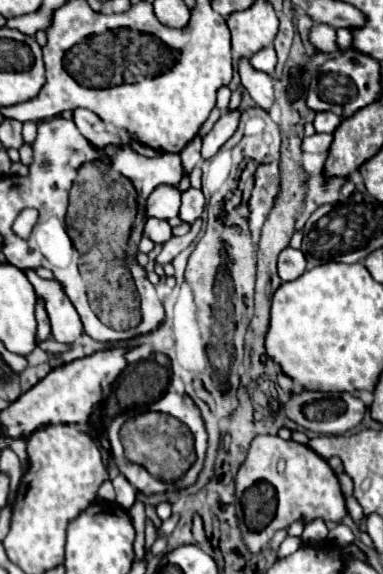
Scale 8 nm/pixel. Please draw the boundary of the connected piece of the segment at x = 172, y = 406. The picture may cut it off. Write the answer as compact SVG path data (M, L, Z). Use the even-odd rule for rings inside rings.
M168 390L160 400L150 404L150 410L166 412L166 414L182 420L184 424L188 424L188 428L194 434L196 454L198 454L198 460L194 462L194 466L188 472L192 472L192 480L198 480L198 474L202 472L202 466L204 466L206 448L208 448L208 434L206 434L206 426L204 426L200 408L194 404L194 400L188 394L178 394L174 390Z

